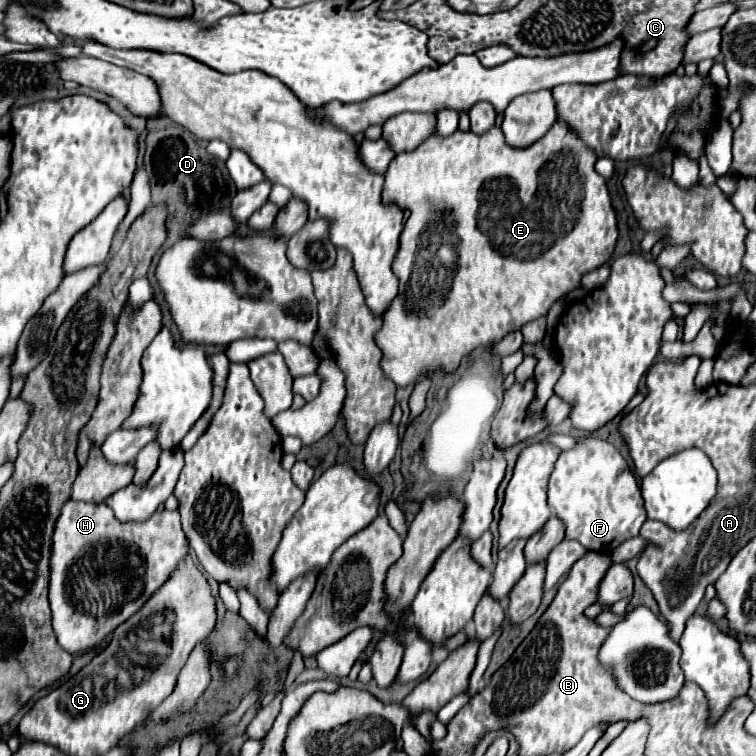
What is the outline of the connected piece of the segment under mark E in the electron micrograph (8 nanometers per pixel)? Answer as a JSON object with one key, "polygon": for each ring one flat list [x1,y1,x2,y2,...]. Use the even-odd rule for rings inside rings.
{"polygon":[[555,122,555,126,547,132,547,136,543,136,541,140,537,140,535,144,531,144,529,148,523,148,523,150,515,150,515,148,507,146,501,128,493,126,483,136,477,136,473,132,461,132,461,130,453,132,449,138,429,136,415,150,405,152,405,154,397,154,393,158,393,162,389,164,389,168,385,172,385,188,383,188,383,194,381,194,381,202,383,204,397,204,401,210,409,210,411,216,407,220,407,226,401,232,399,252,397,252,397,258,395,258,395,264,393,264,393,272,399,278,399,292,393,298,393,302,389,304,389,310,385,312,385,322,383,322,383,328,375,336,375,342,383,352,381,368,383,368,385,376,395,382,395,386,401,386,401,388,415,386,419,380,431,378,435,372,453,374,461,366,461,360,471,356,475,348,497,344,505,334,509,334,513,330,519,330,523,324,531,322,533,318,545,316,547,308,553,304,553,300,557,300,559,296,563,296,563,294,571,292,573,288,577,288,579,278,585,272,591,272,591,270,595,270,597,266,601,266,609,260,609,256,613,254,615,242,617,242,617,220,615,220,615,210,613,210,613,204,611,204,611,198,609,198,609,192,607,192,607,186,605,186,605,178,599,176,593,168,595,160,597,160,597,156,569,128,565,128,561,122],[539,172,541,172,541,210,531,206,537,200],[451,218,457,218,457,236,451,230,453,228]]}

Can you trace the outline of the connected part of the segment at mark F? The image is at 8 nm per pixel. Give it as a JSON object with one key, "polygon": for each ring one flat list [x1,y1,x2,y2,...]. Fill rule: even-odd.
{"polygon":[[589,434,579,436,571,450,559,454,549,478,549,506,565,524,565,538,603,554,609,554,623,540,637,536,647,520,641,490,625,458,613,444]]}

